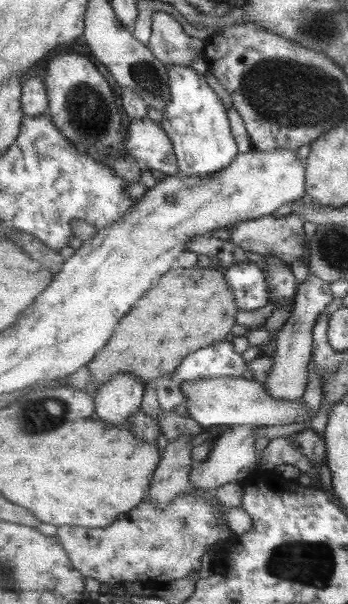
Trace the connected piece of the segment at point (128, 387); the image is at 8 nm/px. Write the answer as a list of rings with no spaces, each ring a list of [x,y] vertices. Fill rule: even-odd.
[[[123,371],[95,394],[96,412],[108,424],[130,429],[130,419],[141,411],[145,393],[143,380]]]

